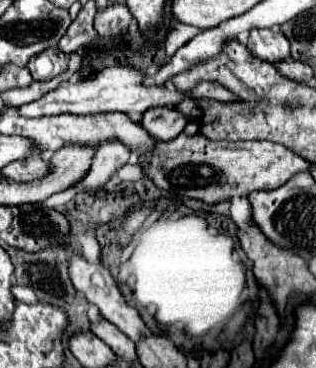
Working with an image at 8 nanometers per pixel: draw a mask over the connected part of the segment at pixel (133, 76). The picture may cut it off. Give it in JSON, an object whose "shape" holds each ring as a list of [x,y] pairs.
{"shape":[[[113,66],[113,68],[105,68],[103,72],[97,74],[97,78],[93,80],[81,80],[79,84],[71,84],[71,82],[61,82],[55,90],[47,92],[45,96],[41,96],[35,102],[23,104],[19,106],[19,114],[27,116],[27,118],[39,118],[39,116],[57,116],[57,114],[101,114],[101,112],[139,112],[143,114],[149,108],[155,106],[173,106],[177,102],[181,102],[181,98],[185,98],[185,94],[181,94],[175,88],[145,88],[139,86],[139,82],[143,80],[143,74],[127,68],[127,66]]]}

